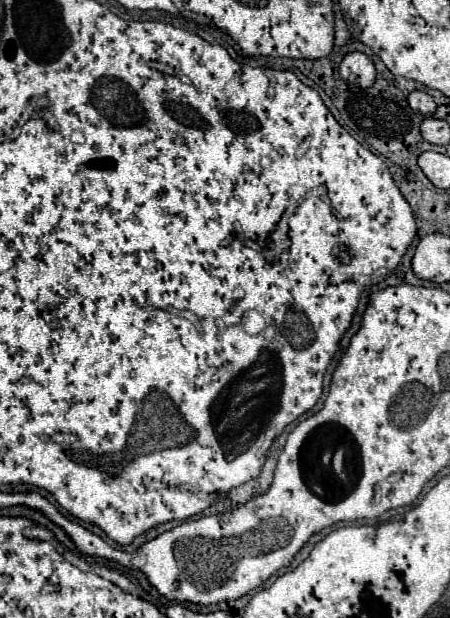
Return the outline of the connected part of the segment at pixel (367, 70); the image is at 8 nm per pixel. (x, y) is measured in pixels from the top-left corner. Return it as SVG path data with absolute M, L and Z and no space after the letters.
M354 51L354 53L348 53L342 59L340 77L350 85L370 87L376 79L376 69L374 69L374 63L368 55L364 55L360 51Z

